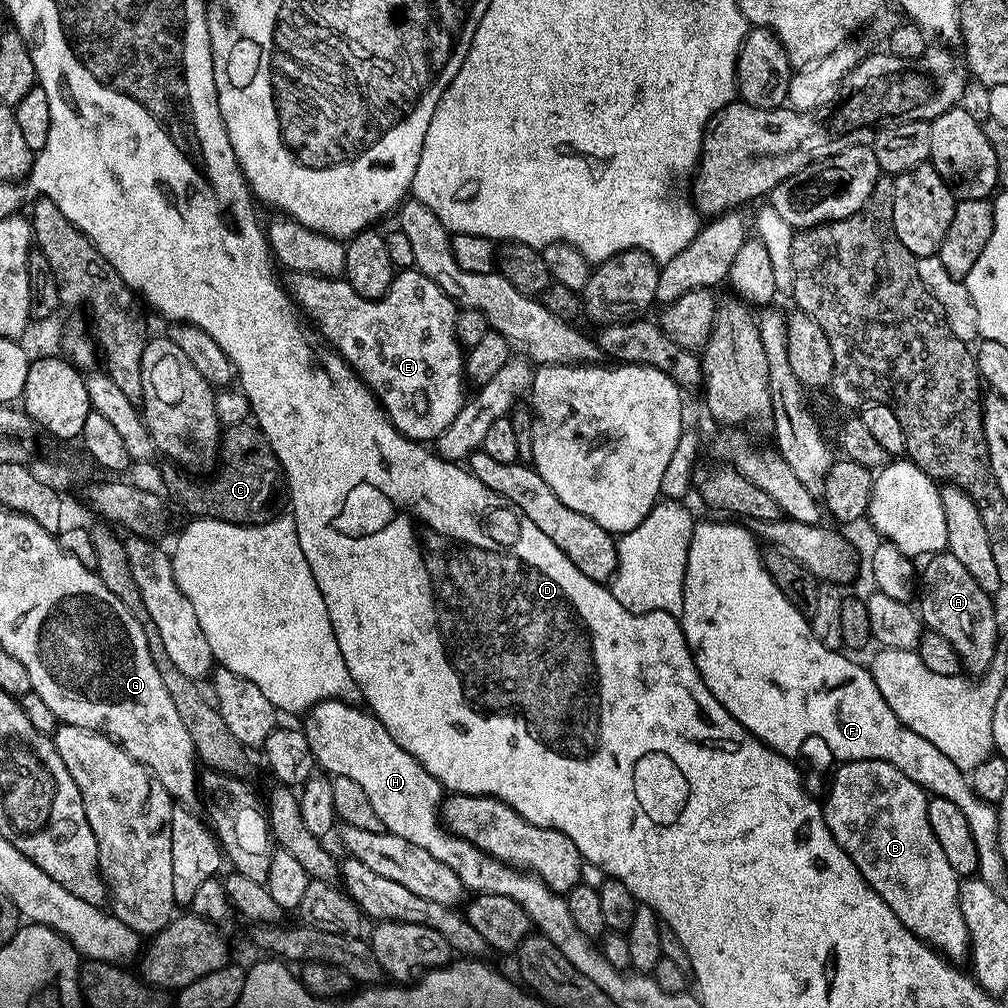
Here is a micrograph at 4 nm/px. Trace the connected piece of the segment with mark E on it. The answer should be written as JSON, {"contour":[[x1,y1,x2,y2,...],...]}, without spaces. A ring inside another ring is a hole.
{"contour":[[415,270,397,271,388,292,379,300,362,298,343,278,288,272,282,283,301,313,309,321,320,323,318,331,321,337,367,384,392,425,406,438,417,442,435,442,446,426,454,422,466,399,466,352,456,334,458,306,437,284,430,282,430,278]]}

